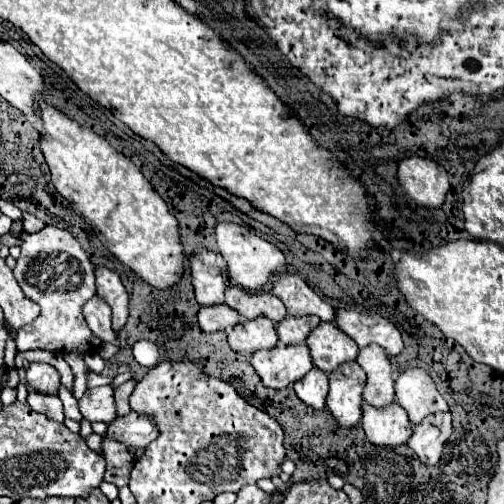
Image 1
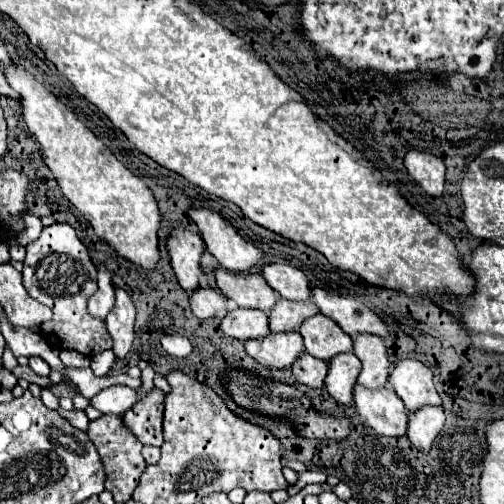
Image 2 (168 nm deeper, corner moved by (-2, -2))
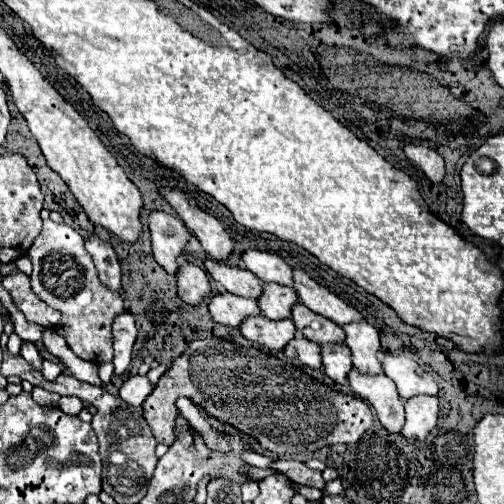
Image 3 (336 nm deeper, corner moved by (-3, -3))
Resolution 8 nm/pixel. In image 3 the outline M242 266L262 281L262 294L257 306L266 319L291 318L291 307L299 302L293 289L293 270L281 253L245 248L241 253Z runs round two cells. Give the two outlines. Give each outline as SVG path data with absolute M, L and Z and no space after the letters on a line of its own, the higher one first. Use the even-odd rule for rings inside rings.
M245 248L241 253L242 266L255 274L262 282L293 286L293 270L281 253Z
M262 282L262 294L257 298L257 306L266 319L291 318L291 307L299 302L293 286Z

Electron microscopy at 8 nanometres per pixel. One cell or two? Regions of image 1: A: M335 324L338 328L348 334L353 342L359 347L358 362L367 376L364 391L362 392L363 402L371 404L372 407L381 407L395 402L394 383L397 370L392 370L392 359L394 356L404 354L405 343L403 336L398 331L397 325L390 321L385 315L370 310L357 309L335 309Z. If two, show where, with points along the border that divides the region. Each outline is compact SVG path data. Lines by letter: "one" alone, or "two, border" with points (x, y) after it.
A: two, border (359, 348), (368, 343), (377, 343), (392, 358)

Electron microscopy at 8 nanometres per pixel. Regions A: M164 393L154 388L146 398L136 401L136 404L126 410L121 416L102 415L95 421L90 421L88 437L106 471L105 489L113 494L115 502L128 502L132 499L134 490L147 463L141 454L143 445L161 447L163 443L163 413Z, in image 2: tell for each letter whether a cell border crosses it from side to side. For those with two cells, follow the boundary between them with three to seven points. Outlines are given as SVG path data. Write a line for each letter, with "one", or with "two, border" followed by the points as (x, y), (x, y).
A: two, border (121, 416), (122, 424), (143, 444)

